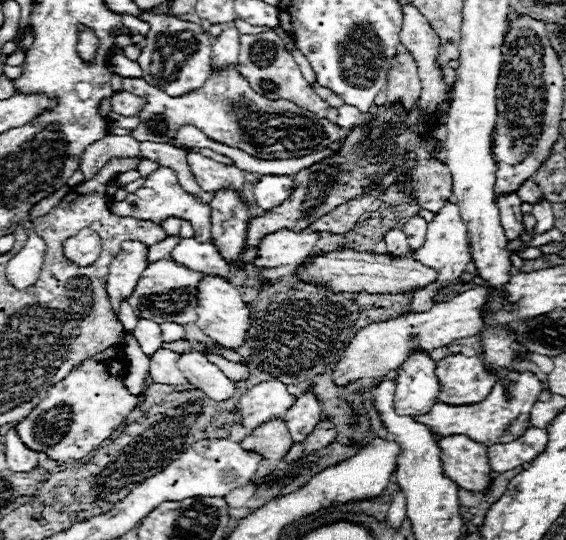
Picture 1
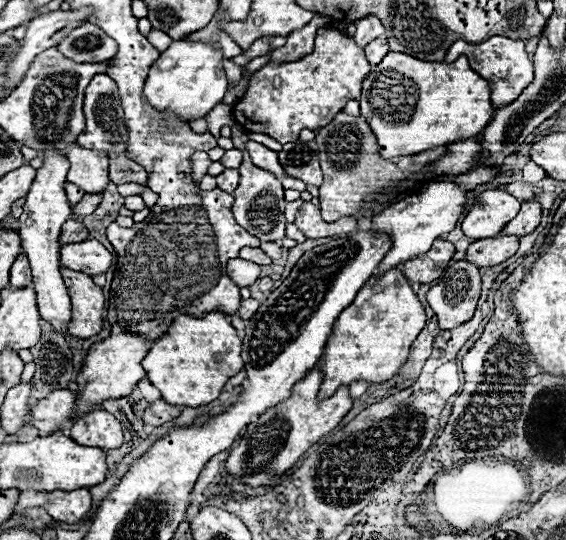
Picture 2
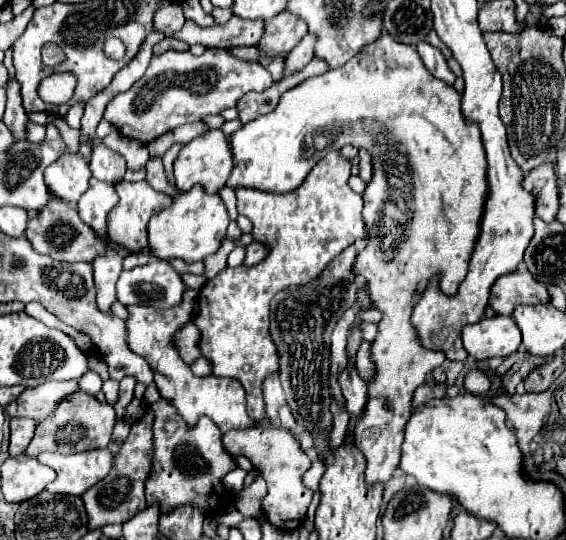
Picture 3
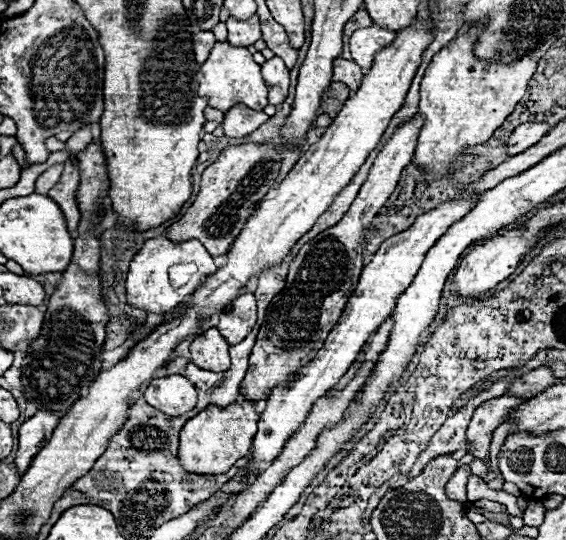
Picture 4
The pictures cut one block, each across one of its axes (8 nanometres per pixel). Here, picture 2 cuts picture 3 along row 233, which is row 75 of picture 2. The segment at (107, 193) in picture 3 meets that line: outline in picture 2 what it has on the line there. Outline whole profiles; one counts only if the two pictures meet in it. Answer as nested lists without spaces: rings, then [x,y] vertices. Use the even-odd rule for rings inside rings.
[[[96,74],[92,78],[92,82],[88,84],[86,92],[84,92],[84,116],[86,116],[86,128],[84,132],[76,138],[76,144],[80,148],[86,150],[96,150],[96,152],[104,152],[104,154],[112,154],[112,152],[126,152],[126,124],[124,124],[124,112],[120,106],[120,94],[118,94],[118,86],[116,82],[106,76],[106,74]]]

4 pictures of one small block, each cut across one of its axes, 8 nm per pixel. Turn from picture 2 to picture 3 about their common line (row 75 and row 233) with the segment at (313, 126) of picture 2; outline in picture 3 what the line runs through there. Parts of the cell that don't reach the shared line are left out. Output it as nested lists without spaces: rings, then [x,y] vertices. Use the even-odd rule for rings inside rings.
[[[338,150],[328,152],[306,176],[304,184],[298,186],[296,190],[288,194],[268,194],[260,190],[248,190],[248,188],[238,188],[238,214],[246,216],[254,224],[254,238],[258,242],[266,242],[270,246],[270,254],[256,266],[238,266],[238,268],[224,268],[216,278],[208,280],[204,288],[200,290],[198,302],[200,302],[200,312],[194,320],[198,326],[200,322],[200,332],[202,332],[202,342],[200,350],[202,356],[212,362],[214,376],[228,376],[236,378],[244,390],[246,390],[246,400],[248,400],[248,416],[256,422],[264,422],[264,394],[262,394],[262,382],[270,374],[280,372],[280,360],[276,352],[276,344],[270,336],[270,318],[268,318],[268,304],[278,294],[282,288],[290,286],[303,286],[318,277],[324,270],[324,264],[328,264],[336,254],[340,254],[346,246],[354,244],[356,240],[366,238],[366,226],[362,220],[362,196],[356,194],[348,186],[352,162],[344,158]]]

